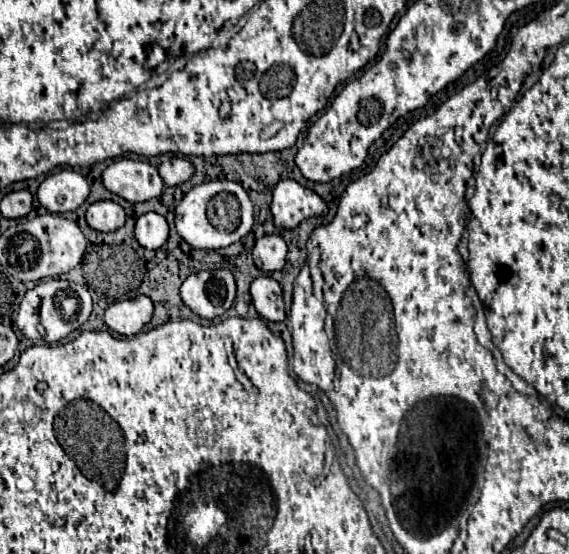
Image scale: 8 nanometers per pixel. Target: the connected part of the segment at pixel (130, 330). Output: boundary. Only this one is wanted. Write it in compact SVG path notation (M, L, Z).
M147 296L115 302L105 310L105 324L125 336L135 336L153 316L153 302Z

